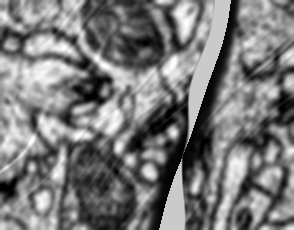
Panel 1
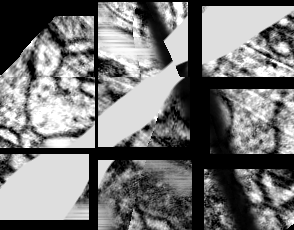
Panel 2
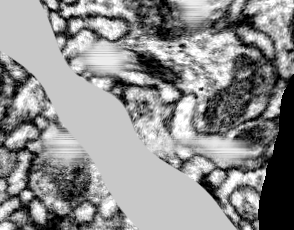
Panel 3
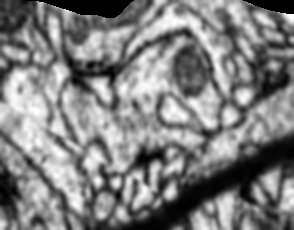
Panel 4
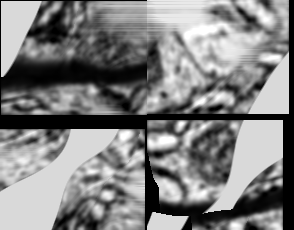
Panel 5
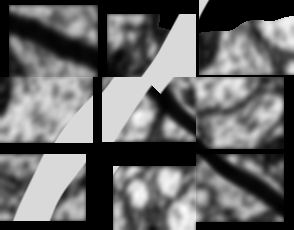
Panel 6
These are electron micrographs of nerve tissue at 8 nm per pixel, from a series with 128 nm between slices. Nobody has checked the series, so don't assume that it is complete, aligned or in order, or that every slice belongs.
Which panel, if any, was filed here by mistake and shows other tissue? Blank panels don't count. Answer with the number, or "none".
6

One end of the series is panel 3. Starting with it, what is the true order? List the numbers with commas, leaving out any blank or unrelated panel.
3, 4, 2, 5, 1

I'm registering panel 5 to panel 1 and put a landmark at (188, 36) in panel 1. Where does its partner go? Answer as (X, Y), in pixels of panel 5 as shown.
(207, 96)

